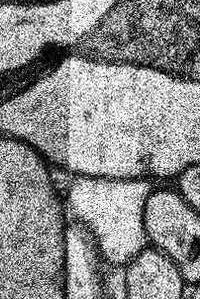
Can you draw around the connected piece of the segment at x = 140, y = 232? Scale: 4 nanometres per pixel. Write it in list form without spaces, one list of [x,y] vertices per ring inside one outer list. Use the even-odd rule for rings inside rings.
[[[72,176],[69,179],[66,208],[71,219],[85,224],[88,232],[100,249],[100,258],[105,265],[120,264],[127,266],[149,247],[146,234],[146,198],[150,198],[154,184],[151,179],[127,180],[126,178],[90,178]]]

